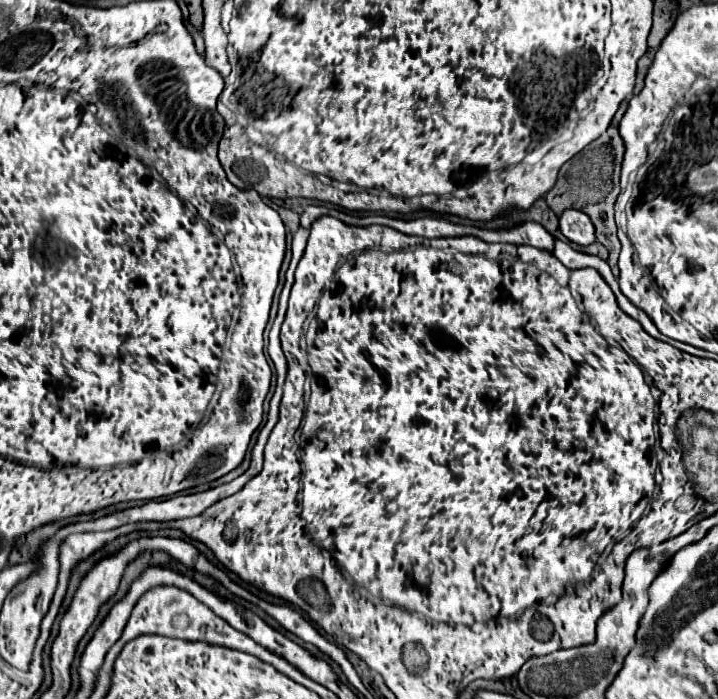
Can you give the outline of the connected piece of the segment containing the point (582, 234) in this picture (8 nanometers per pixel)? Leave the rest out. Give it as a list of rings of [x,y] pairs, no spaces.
[[[565,209],[559,219],[559,227],[561,227],[561,233],[577,245],[591,245],[595,241],[595,227],[589,215],[583,211]]]

